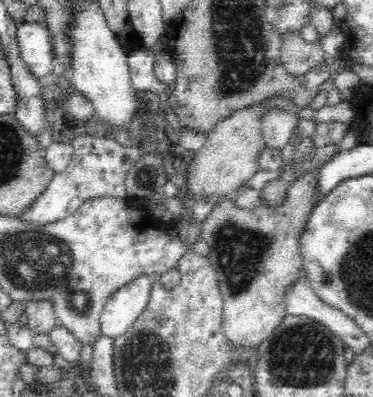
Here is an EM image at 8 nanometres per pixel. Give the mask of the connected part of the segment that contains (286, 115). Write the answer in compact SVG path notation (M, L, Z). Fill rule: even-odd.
M267 111L261 119L261 135L271 149L283 149L299 123L297 111Z

